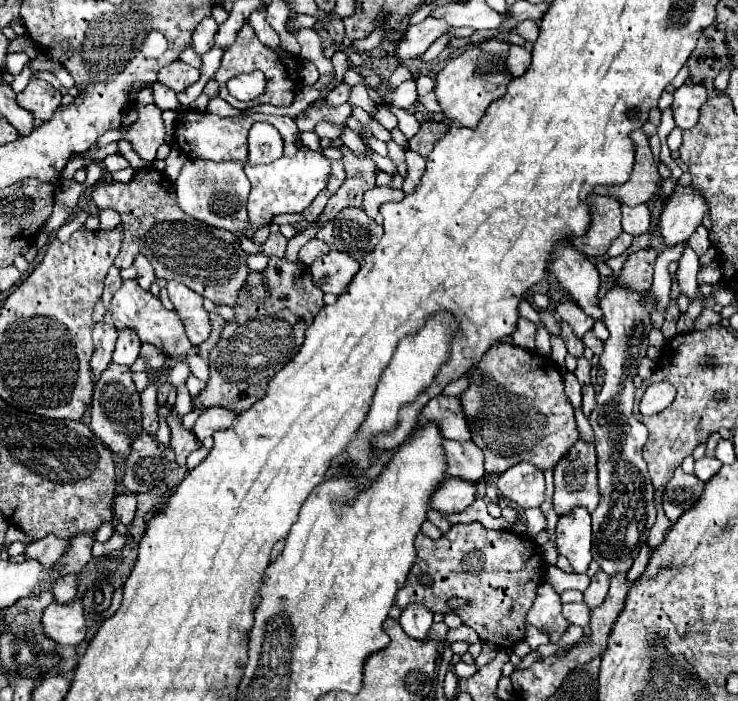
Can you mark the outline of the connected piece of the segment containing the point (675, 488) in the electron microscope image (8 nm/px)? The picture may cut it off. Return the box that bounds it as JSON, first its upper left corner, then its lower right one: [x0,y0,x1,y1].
[664,467,704,523]

